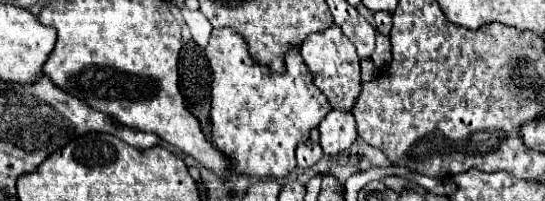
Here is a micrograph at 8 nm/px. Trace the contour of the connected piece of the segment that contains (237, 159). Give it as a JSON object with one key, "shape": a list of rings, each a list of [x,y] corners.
{"shape":[[[214,28],[206,58],[214,70],[210,84],[212,143],[232,160],[237,175],[258,179],[288,176],[296,168],[296,146],[306,142],[310,130],[318,128],[332,110],[328,98],[312,84],[298,48],[286,56],[286,72],[272,74],[248,56],[240,34],[232,28]]]}

